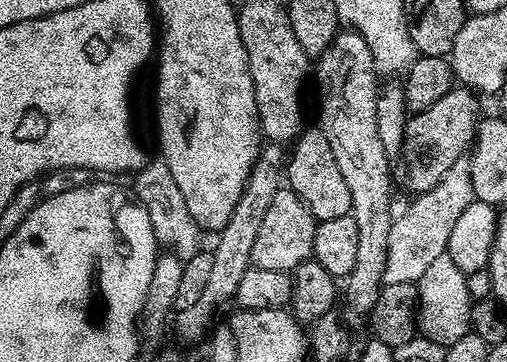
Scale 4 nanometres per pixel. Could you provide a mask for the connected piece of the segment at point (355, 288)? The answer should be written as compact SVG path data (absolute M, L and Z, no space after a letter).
M352 28L337 34L315 59L314 82L315 78L316 90L320 93L318 129L326 136L330 152L334 152L338 163L338 172L342 172L346 180L346 188L350 188L351 216L354 224L358 224L358 260L354 260L354 268L346 279L348 292L342 298L342 318L349 327L360 326L363 322L365 325L385 285L387 244L394 219L390 159L378 136L378 71L366 40Z

